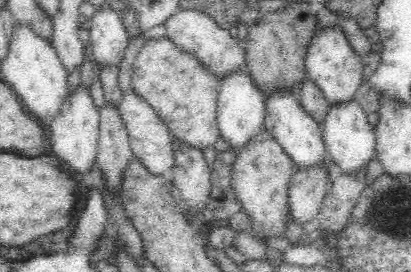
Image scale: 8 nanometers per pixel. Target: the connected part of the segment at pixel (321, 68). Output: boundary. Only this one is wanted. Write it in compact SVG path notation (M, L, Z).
M339 24L334 27L321 28L319 25L316 27L304 62L306 77L313 80L313 84L317 84L317 87L321 89L329 106L353 99L357 88L363 81L361 58L359 58L359 54L355 53L353 46L347 42L347 36Z

